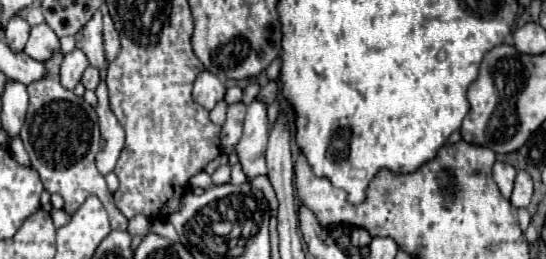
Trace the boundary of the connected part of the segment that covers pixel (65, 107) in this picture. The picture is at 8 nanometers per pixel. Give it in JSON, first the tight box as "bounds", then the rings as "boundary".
{"bounds":[21,50,127,230],"boundary":[[[55,50],[53,56],[43,62],[47,68],[47,76],[27,86],[29,110],[21,130],[21,140],[31,158],[31,166],[39,172],[45,190],[51,194],[59,194],[65,200],[67,214],[75,214],[77,208],[83,204],[83,198],[95,194],[109,214],[111,228],[127,230],[127,218],[115,208],[113,194],[107,194],[107,182],[95,166],[95,154],[99,152],[97,112],[83,98],[75,96],[73,90],[63,88],[59,80],[61,60],[63,54]]]}

